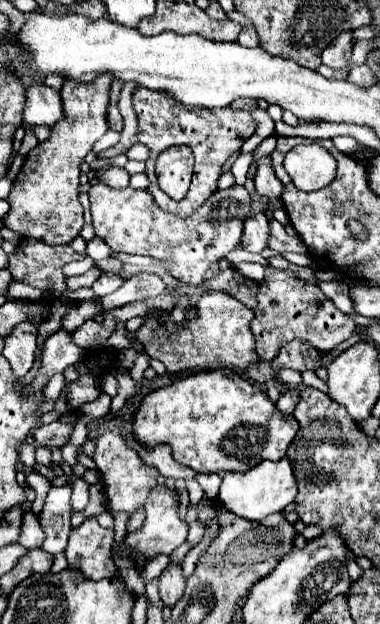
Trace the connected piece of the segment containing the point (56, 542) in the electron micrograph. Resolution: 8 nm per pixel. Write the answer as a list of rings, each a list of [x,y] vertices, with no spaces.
[[[53,487],[47,495],[45,507],[39,513],[41,529],[45,531],[43,549],[51,555],[65,551],[67,537],[71,531],[71,487]]]

